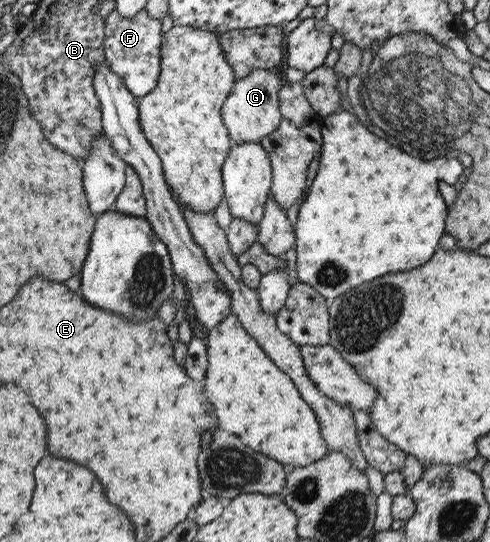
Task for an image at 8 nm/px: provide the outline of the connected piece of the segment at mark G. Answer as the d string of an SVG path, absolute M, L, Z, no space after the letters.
M272 67L272 71L254 69L233 83L220 109L222 123L233 144L259 143L260 139L270 135L271 131L278 127L280 121L278 88L283 85L283 80L280 68Z

